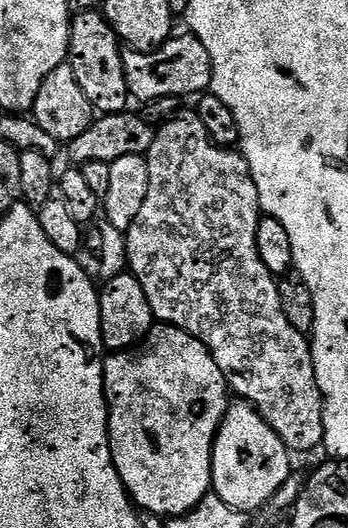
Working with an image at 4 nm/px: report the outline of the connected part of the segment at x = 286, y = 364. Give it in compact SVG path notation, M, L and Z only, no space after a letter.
M179 110L173 119L167 119L155 130L152 145L145 153L148 165L148 197L144 197L144 205L140 209L136 221L125 231L127 243L127 263L129 274L140 281L144 294L148 296L148 305L152 305L152 313L159 324L178 327L192 337L196 337L212 353L216 365L220 365L220 373L224 373L226 386L239 400L251 403L258 412L272 425L272 429L289 447L291 452L314 451L323 446L324 413L322 412L322 394L316 381L314 355L310 352L310 339L302 335L292 325L288 325L288 317L284 317L284 309L280 305L278 279L266 268L264 261L260 261L260 253L256 249L256 229L260 218L256 181L250 172L248 161L234 149L227 149L213 143L208 137L208 129L200 121L197 110Z

